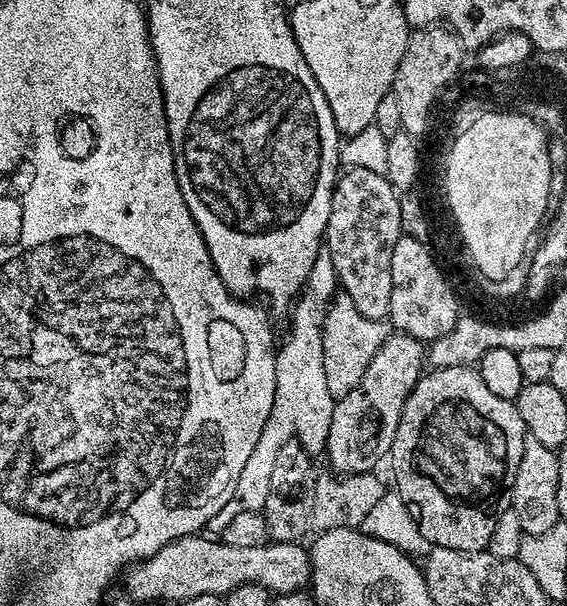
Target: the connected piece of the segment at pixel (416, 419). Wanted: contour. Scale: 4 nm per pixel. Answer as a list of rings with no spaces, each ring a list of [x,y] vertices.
[[[460,365],[459,367],[443,367],[426,372],[417,380],[417,385],[411,391],[411,395],[405,400],[405,406],[399,419],[399,431],[395,431],[395,443],[391,454],[393,461],[393,477],[397,480],[396,492],[400,493],[406,504],[415,510],[415,516],[419,531],[430,546],[438,549],[454,549],[460,553],[480,553],[488,550],[491,543],[491,535],[495,535],[495,523],[499,515],[513,503],[513,488],[515,487],[515,475],[519,471],[519,459],[523,459],[523,443],[527,434],[523,419],[519,419],[519,411],[514,402],[507,399],[499,399],[488,389],[487,383],[483,383],[480,372],[476,368]]]

